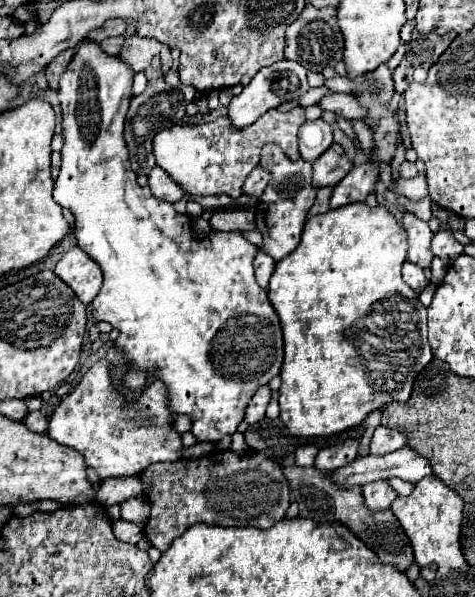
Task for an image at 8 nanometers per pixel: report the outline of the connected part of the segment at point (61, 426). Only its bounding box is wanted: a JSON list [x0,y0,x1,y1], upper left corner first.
[49,359,183,479]

